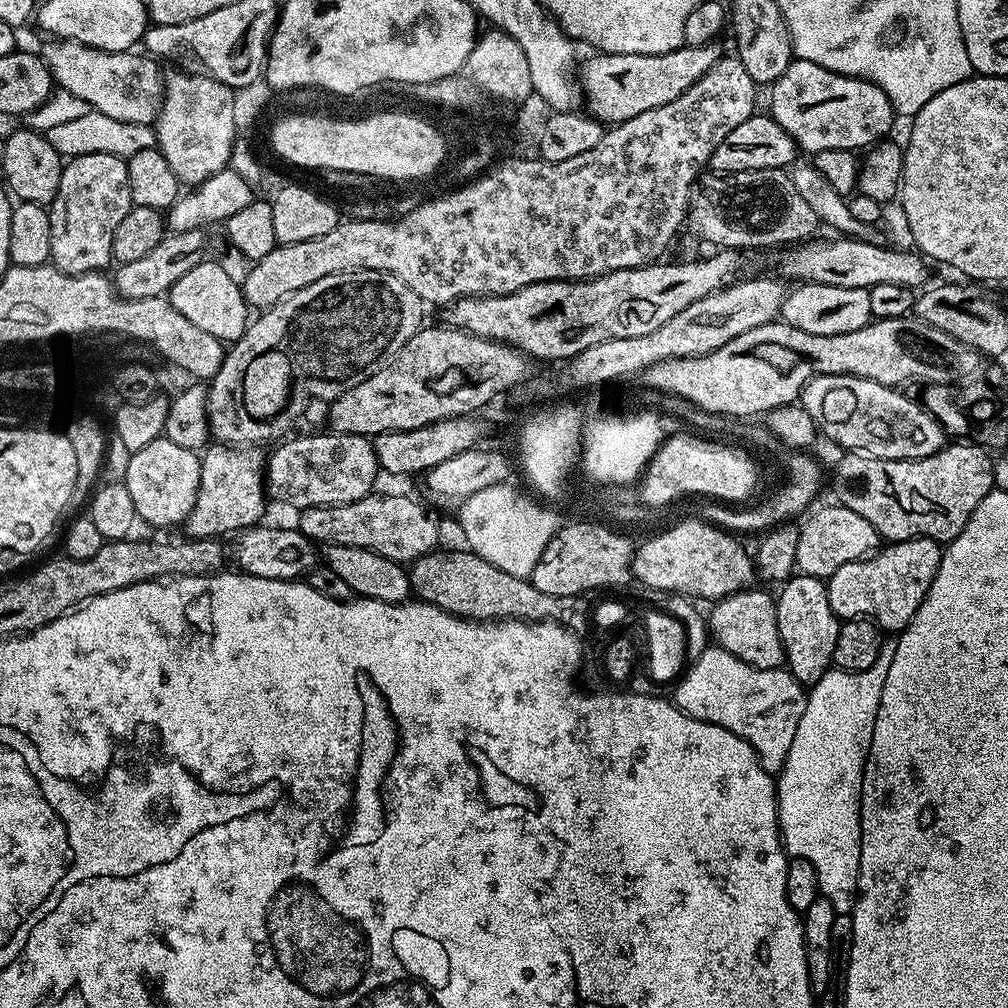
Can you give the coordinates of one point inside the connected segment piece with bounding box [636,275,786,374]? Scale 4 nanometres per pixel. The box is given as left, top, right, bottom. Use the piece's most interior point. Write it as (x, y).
(711, 322)

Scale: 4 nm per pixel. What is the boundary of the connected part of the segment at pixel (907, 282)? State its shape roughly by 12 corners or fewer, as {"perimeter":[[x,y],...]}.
{"perimeter":[[851,238],[801,242],[780,260],[792,282],[919,289],[915,251]]}

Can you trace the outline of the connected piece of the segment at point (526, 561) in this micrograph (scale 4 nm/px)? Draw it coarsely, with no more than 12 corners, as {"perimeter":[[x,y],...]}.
{"perimeter":[[508,482],[458,508],[467,547],[528,578],[562,527]]}

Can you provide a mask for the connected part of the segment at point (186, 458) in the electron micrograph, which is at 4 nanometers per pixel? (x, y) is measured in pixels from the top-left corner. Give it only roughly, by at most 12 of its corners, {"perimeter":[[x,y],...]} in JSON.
{"perimeter":[[159,438],[131,453],[123,484],[141,521],[183,525],[200,456]]}

